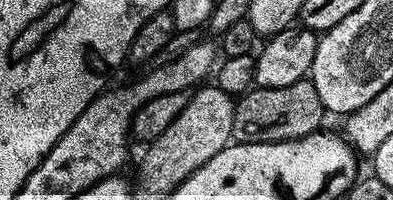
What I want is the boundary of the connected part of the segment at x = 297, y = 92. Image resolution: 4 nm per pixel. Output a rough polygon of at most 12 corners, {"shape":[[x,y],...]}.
{"shape":[[306,78],[254,87],[233,106],[233,140],[270,144],[322,127]]}

